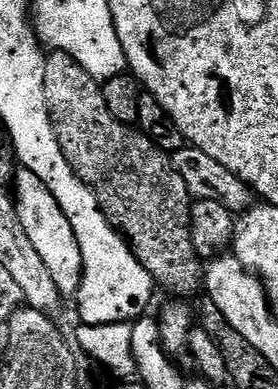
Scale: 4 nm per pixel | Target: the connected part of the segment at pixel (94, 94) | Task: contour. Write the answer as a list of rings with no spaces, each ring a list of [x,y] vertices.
[[[52,51],[45,58],[46,65],[46,105],[50,113],[50,121],[54,133],[58,137],[58,145],[62,145],[62,153],[66,157],[66,161],[70,161],[72,171],[79,177],[82,182],[96,194],[96,200],[100,202],[100,207],[104,210],[104,215],[110,220],[113,227],[117,228],[121,235],[128,241],[132,252],[138,257],[138,261],[148,272],[152,278],[153,284],[157,288],[160,287],[164,291],[169,291],[169,296],[179,297],[185,301],[191,300],[191,295],[199,296],[204,291],[204,273],[205,264],[194,249],[194,241],[190,237],[190,213],[192,212],[192,204],[194,202],[192,194],[186,189],[186,181],[182,181],[182,177],[178,174],[178,169],[174,169],[169,152],[164,151],[157,143],[150,141],[150,137],[146,137],[143,131],[135,126],[126,125],[122,121],[118,121],[114,117],[114,113],[110,113],[110,109],[106,109],[106,97],[104,96],[104,88],[101,80],[90,77],[86,73],[86,69],[82,69],[82,65],[78,65],[78,61],[74,61],[74,57],[70,57],[61,51]]]

